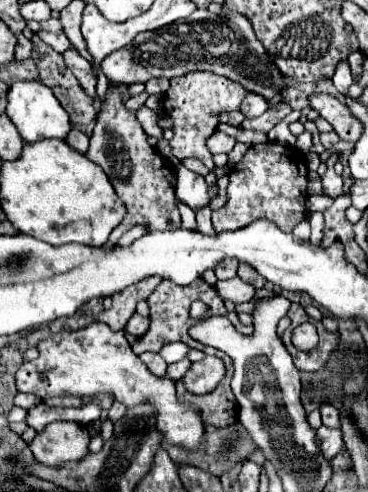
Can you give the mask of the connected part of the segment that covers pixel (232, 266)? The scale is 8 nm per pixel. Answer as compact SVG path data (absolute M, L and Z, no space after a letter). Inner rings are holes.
M230 258L226 262L220 262L214 272L216 272L218 280L230 280L230 278L236 278L236 268L238 268L238 260Z

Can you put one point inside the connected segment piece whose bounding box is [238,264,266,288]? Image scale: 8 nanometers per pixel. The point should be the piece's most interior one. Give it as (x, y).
(248, 274)

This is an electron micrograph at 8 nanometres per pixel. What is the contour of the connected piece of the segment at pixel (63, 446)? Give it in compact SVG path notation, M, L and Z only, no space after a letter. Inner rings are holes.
M52 422L42 432L36 434L30 450L38 462L46 466L62 466L66 462L76 462L90 454L90 434L86 426L74 422Z

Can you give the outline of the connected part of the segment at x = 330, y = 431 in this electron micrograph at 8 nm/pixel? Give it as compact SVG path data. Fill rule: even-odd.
M320 426L318 428L318 444L322 448L322 454L332 460L344 448L344 434L340 428Z

